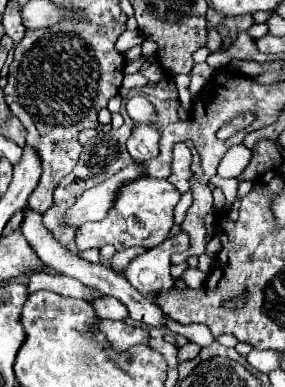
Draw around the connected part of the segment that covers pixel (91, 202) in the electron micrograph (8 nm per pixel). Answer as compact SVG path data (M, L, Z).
M132 163L122 171L118 171L114 177L106 179L104 183L88 189L80 199L76 199L76 203L68 209L68 213L64 213L62 225L80 227L82 223L104 219L108 207L112 207L112 199L116 199L116 187L120 187L120 183L126 183L128 179L138 179L138 177L142 177L140 163Z

